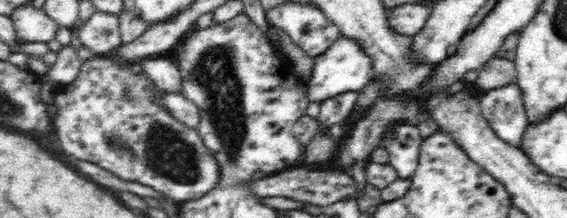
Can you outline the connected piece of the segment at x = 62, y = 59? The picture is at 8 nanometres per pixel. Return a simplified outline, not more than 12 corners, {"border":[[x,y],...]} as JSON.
{"border":[[68,44],[55,63],[37,75],[41,83],[68,84],[77,77],[81,59]]}

